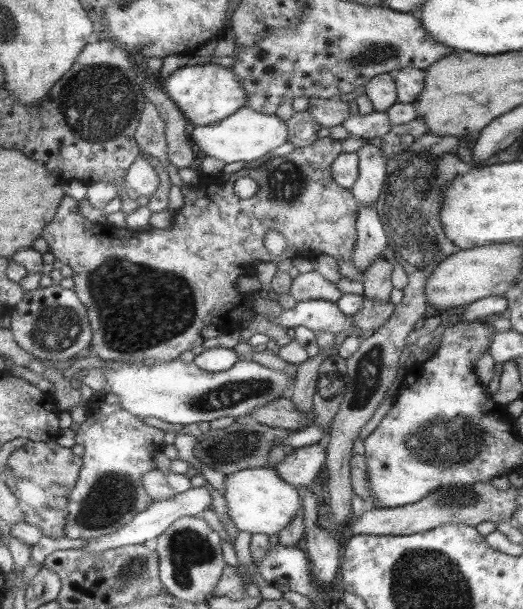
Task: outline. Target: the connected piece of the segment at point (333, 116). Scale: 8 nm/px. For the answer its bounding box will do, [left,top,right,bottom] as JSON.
[306,97,356,128]

